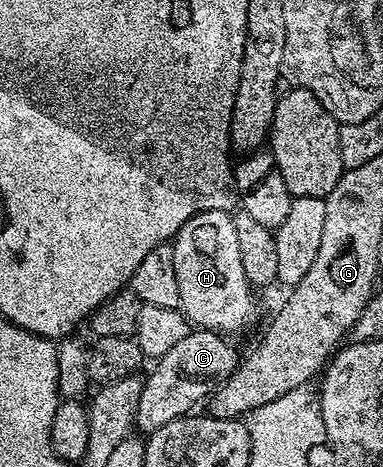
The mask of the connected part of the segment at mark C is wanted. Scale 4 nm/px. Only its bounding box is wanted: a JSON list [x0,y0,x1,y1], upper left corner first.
[134,328,240,435]

